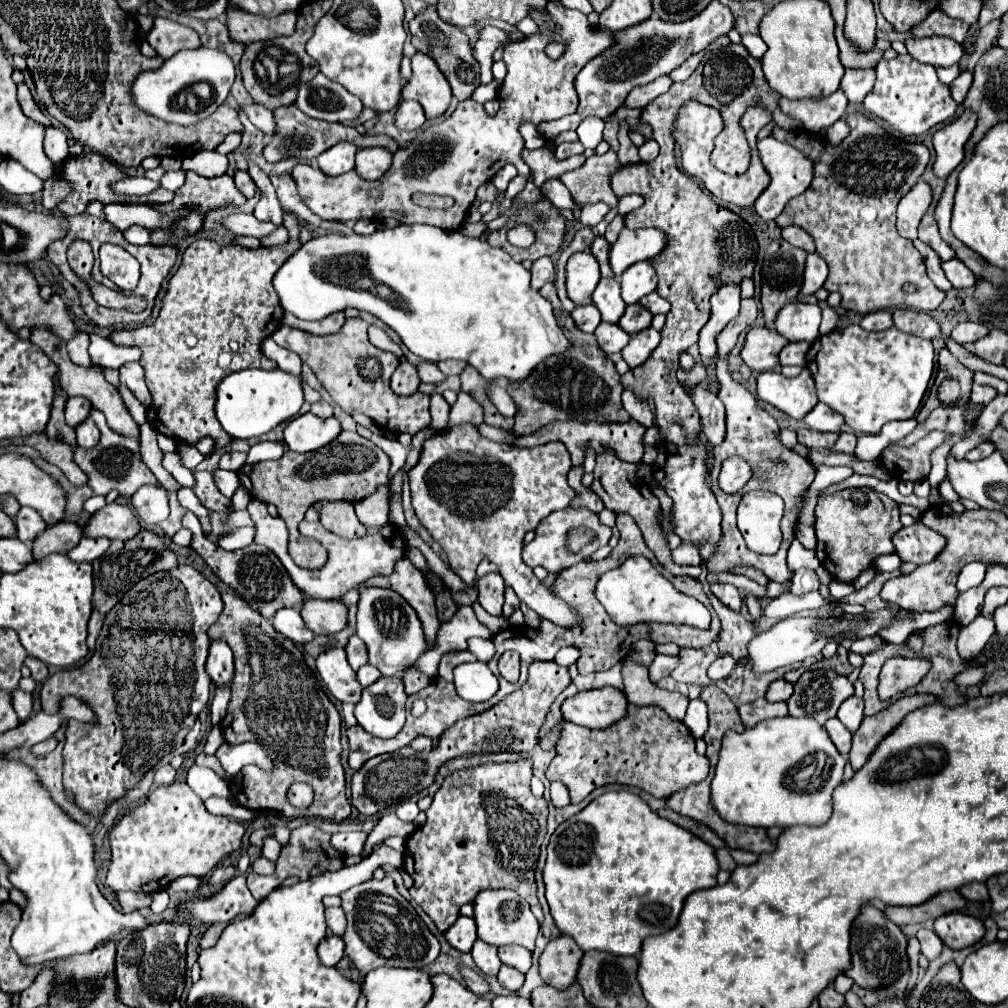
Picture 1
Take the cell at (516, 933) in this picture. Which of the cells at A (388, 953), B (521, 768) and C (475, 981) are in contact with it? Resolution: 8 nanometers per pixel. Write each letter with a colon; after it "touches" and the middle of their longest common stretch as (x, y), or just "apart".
A: apart
B: touches (513, 891)
C: apart

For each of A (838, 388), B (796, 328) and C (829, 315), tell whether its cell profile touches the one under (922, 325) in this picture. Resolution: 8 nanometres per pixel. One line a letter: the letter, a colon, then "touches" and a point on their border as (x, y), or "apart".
A: touches (912, 333)
B: apart
C: apart

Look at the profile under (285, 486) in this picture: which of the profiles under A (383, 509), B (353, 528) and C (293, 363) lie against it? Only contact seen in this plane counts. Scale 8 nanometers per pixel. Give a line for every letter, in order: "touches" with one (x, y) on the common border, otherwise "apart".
A: touches (371, 494)
B: touches (334, 500)
C: apart

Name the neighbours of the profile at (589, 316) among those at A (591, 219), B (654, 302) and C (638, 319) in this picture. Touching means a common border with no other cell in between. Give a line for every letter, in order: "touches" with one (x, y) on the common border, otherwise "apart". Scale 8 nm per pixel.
A: apart
B: apart
C: apart

